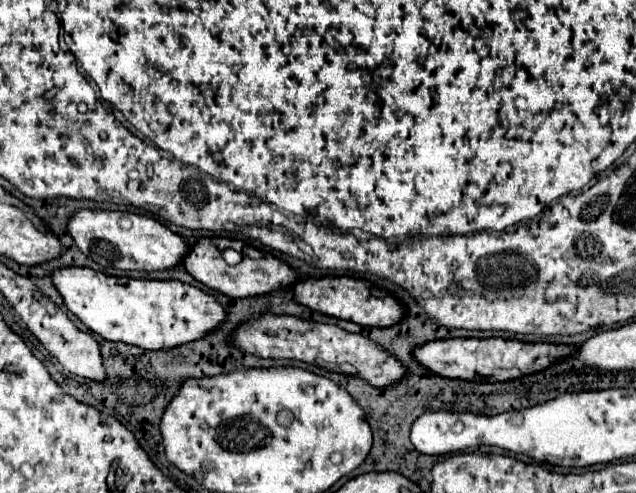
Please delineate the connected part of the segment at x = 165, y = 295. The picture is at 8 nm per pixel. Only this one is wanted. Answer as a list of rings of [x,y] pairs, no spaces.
[[[63,268],[51,278],[65,306],[89,330],[111,342],[127,342],[145,350],[177,348],[205,338],[227,320],[225,308],[213,296],[179,280],[119,280],[91,268]]]

